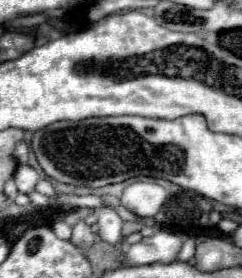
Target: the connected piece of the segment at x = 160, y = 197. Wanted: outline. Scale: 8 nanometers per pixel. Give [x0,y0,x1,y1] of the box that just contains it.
[121,176,180,216]

